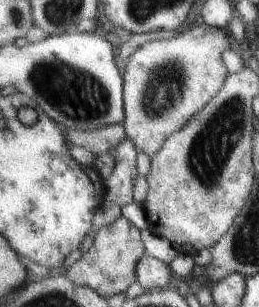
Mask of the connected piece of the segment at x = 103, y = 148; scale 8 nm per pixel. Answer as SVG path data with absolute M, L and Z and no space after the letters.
M124 123L103 127L96 131L70 129L61 126L70 145L83 146L95 156L99 154L113 154L116 148L128 138Z

